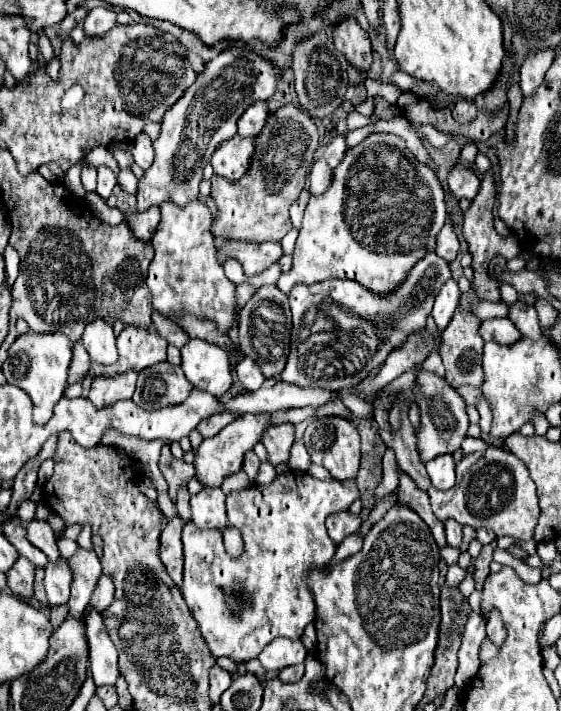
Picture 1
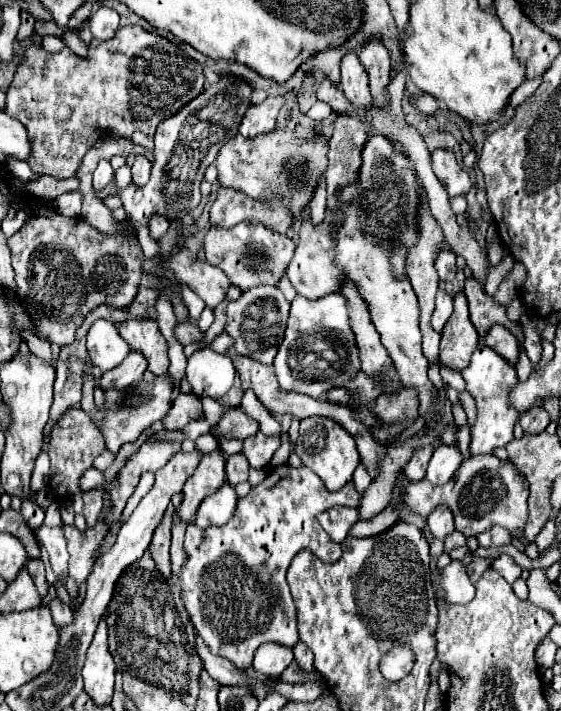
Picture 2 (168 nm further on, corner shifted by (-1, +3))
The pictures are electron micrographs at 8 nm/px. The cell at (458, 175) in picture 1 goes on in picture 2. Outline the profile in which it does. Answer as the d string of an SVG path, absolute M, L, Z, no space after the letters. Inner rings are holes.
M436 149L432 153L432 169L436 177L442 181L450 197L466 195L472 189L472 179L468 173L456 163L456 157L448 149Z

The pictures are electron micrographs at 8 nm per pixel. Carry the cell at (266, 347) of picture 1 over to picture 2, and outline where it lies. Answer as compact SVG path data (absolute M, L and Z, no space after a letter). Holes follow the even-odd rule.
M272 285L252 287L252 289L244 291L240 295L240 299L232 301L226 309L226 313L228 313L226 333L232 335L238 355L250 357L264 365L272 365L274 357L278 353L278 345L284 339L284 329L288 323L288 309L290 309L290 303L286 301L284 293Z

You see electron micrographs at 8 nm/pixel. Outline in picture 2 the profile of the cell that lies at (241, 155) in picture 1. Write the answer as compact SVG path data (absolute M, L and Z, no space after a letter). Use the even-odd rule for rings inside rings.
M274 129L254 139L244 139L238 133L234 139L224 143L216 157L218 181L224 187L244 191L252 199L274 199L274 195L282 195L286 207L290 207L292 215L298 217L298 213L308 205L318 177L326 171L326 145L324 137L306 143L286 129Z

